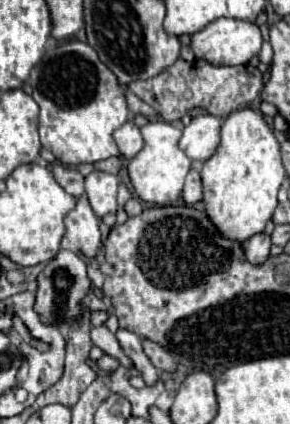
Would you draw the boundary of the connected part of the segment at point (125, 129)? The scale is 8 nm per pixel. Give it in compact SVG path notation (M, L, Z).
M126 122L122 124L114 134L112 134L114 142L118 144L118 150L124 158L132 158L136 156L136 152L140 152L140 148L144 146L144 140L140 136L140 128L134 126L134 122Z

